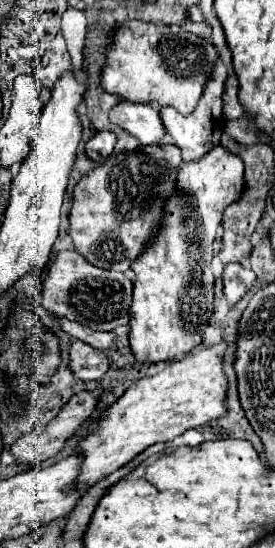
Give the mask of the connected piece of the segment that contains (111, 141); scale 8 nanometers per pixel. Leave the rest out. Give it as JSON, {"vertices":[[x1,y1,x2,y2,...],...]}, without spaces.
{"vertices":[[97,130,91,140,87,140,85,144,85,154,99,162,103,158,107,158,111,152,113,152,113,146,115,146,115,134,113,132,107,132,107,130]]}

